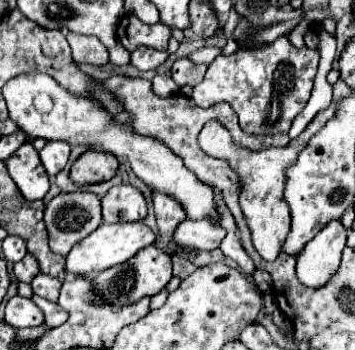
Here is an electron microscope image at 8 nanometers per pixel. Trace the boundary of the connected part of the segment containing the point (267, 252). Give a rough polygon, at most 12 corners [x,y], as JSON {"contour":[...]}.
{"contour":[[322,110],[298,138],[238,148],[218,122],[198,136],[242,180],[240,208],[256,252],[278,258],[290,232],[284,170],[334,116]]}

